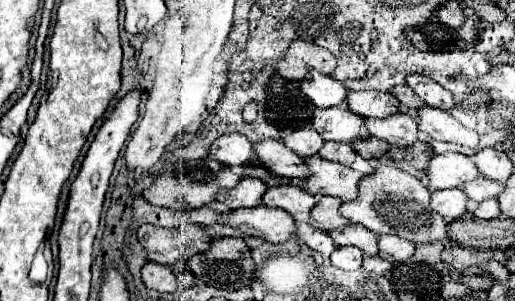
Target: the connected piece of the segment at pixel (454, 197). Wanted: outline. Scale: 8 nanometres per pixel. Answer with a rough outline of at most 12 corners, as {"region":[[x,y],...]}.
{"region":[[462,189],[434,191],[430,207],[446,219],[468,211]]}

